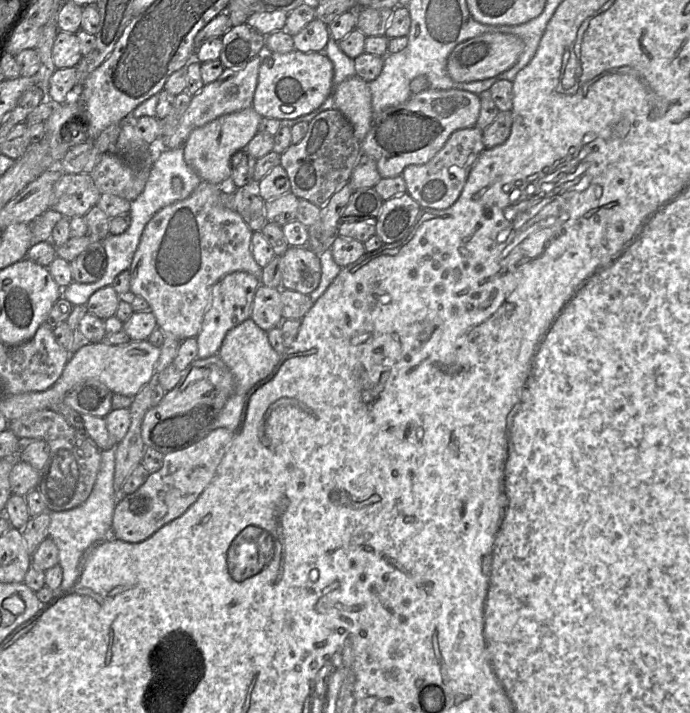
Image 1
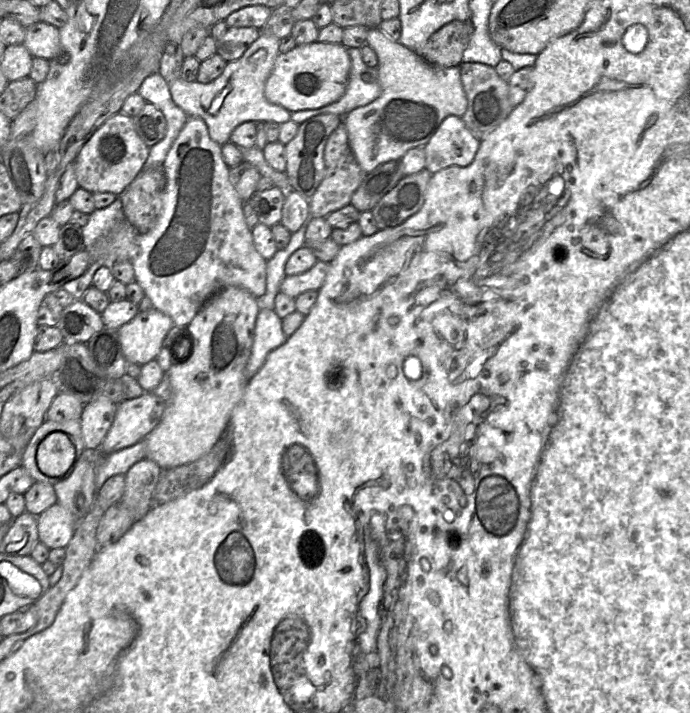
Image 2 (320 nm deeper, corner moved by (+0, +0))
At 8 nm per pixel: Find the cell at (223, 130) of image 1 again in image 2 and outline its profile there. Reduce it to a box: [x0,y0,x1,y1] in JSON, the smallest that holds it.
[168,34,291,145]

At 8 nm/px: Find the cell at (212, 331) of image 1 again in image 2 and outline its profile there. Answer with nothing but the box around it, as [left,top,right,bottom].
[142,286,260,469]

